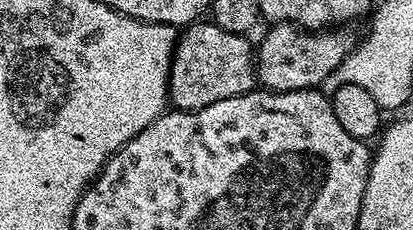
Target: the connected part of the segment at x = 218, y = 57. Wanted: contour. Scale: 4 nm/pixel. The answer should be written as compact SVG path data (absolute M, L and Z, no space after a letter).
M195 21L185 28L186 33L181 34L176 45L176 52L170 66L169 98L173 106L183 110L193 110L207 107L216 101L224 101L228 97L247 95L256 87L256 51L245 34L226 31L212 21Z

